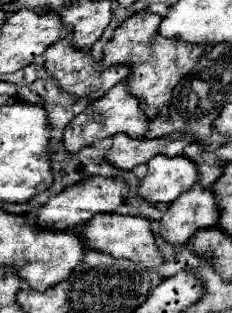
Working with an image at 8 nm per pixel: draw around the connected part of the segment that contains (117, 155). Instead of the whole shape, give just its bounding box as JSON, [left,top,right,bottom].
[106,134,188,170]

